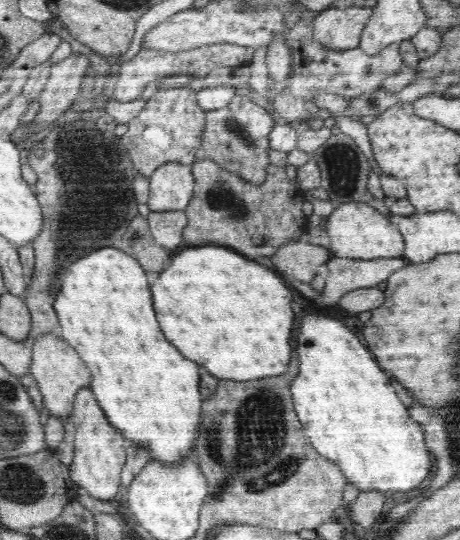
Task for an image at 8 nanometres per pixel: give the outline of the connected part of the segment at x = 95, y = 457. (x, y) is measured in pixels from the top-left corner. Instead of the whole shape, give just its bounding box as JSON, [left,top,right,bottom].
[65,389,127,502]

